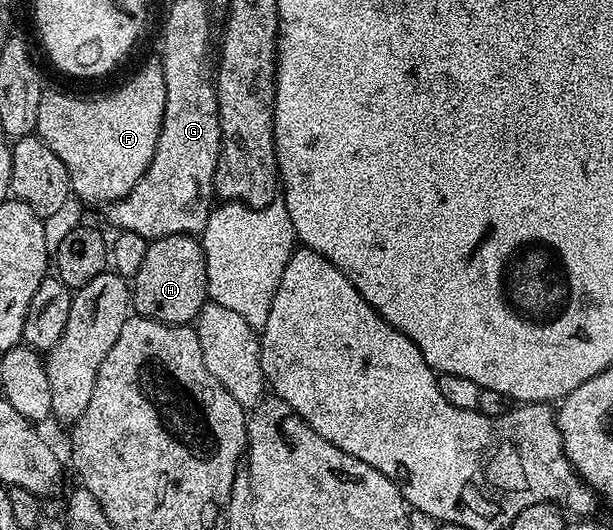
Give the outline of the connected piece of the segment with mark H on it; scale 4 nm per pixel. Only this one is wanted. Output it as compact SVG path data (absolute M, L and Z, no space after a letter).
M167 233L164 237L149 240L142 267L130 281L131 308L139 316L160 321L164 325L186 325L195 322L200 308L208 301L208 280L204 246L191 233Z

